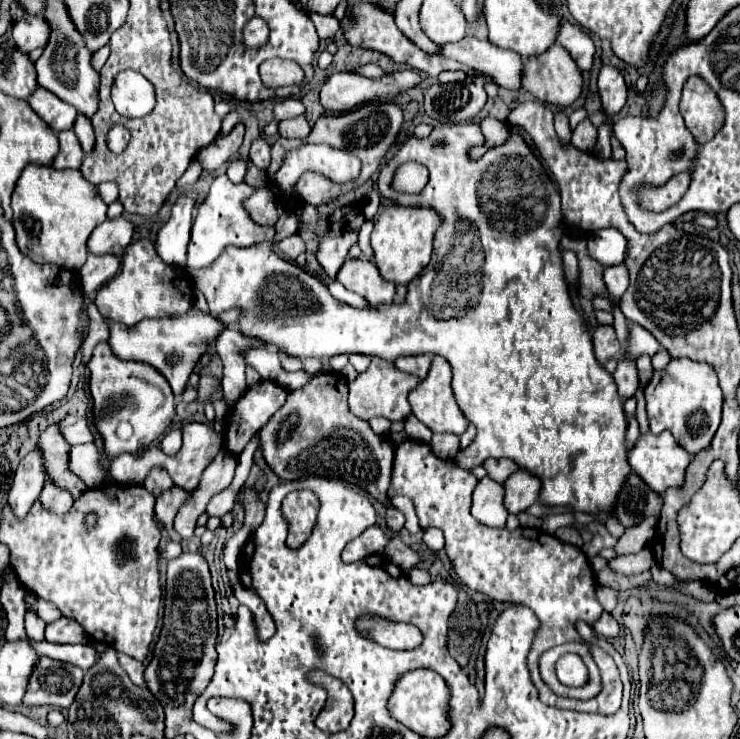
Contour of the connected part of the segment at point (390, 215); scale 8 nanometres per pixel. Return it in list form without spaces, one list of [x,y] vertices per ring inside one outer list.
[[[395,204],[383,208],[371,232],[371,248],[381,276],[393,284],[409,284],[429,264],[433,234],[439,224],[441,218],[431,208],[405,208]]]

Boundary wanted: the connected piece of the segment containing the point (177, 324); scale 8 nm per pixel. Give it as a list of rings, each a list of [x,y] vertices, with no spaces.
[[[191,308],[183,316],[163,318],[163,322],[151,322],[143,320],[135,326],[119,326],[117,322],[107,322],[111,330],[109,346],[121,360],[139,360],[145,364],[151,364],[155,370],[159,370],[167,382],[171,384],[171,390],[175,396],[183,394],[187,388],[189,376],[195,372],[201,356],[205,356],[211,350],[211,342],[217,340],[217,336],[225,330],[225,324],[219,322],[209,312],[201,312],[197,308]]]

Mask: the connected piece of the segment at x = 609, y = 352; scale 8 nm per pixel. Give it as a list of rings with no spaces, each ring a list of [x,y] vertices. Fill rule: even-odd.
[[[599,326],[593,332],[593,346],[595,346],[595,356],[601,364],[611,360],[619,352],[619,342],[615,338],[615,330],[611,326]]]

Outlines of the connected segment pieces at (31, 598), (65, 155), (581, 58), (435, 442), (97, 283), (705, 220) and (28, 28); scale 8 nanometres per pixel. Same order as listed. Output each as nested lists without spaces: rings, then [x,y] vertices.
[[[27,592],[25,594],[25,600],[35,608],[35,612],[49,624],[49,622],[55,622],[55,620],[59,620],[63,614],[61,614],[61,610],[59,608],[55,608],[51,602],[45,602],[45,600],[41,600],[41,598],[37,598],[35,594],[31,594],[31,592]]]
[[[67,130],[67,132],[57,134],[57,136],[59,136],[59,142],[61,142],[61,150],[55,158],[53,168],[57,168],[57,170],[77,170],[81,166],[81,160],[83,160],[83,150],[81,150],[81,144],[79,144],[75,132]]]
[[[563,20],[563,28],[559,30],[557,42],[571,54],[571,58],[579,64],[581,70],[591,70],[593,56],[595,56],[595,44],[581,26]]]
[[[433,434],[433,440],[429,442],[431,450],[439,458],[455,458],[459,452],[459,436],[455,434]]]
[[[89,254],[85,266],[79,270],[79,284],[85,296],[93,296],[105,282],[109,282],[117,270],[121,260],[113,254]]]
[[[703,212],[698,213],[694,217],[693,222],[705,228],[706,230],[713,230],[717,227],[718,224],[717,220],[713,215],[703,213]]]
[[[25,14],[13,26],[11,32],[13,46],[23,54],[29,54],[35,48],[43,48],[47,44],[47,38],[49,38],[49,26],[39,14]]]

